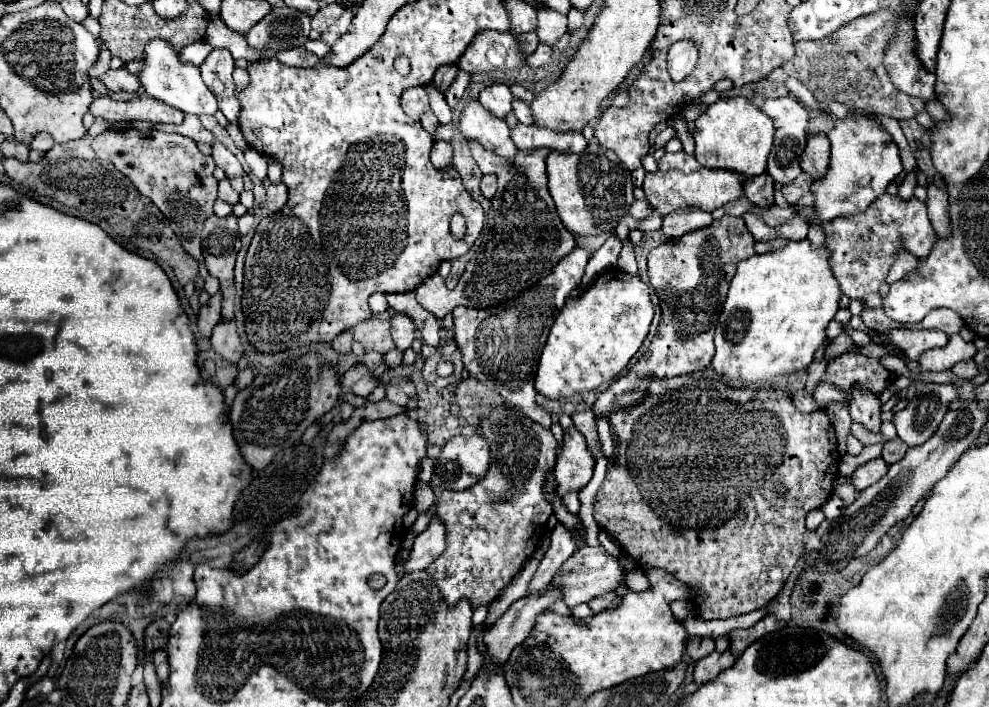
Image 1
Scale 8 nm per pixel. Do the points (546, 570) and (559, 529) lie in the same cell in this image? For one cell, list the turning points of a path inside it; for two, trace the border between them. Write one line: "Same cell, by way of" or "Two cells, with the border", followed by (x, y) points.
Same cell, by way of (565, 554)

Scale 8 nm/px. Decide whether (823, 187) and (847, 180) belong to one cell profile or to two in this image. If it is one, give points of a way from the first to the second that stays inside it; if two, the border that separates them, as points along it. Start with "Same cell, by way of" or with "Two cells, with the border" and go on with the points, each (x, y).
Same cell, by way of (835, 188)

